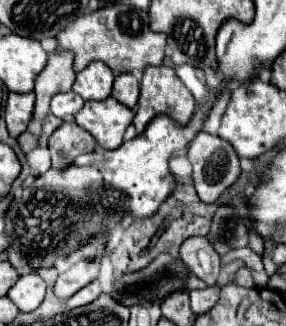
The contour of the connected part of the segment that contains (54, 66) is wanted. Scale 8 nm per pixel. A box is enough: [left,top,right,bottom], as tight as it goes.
[33,51,75,123]

